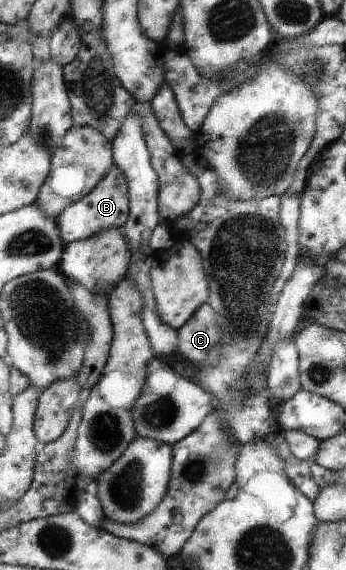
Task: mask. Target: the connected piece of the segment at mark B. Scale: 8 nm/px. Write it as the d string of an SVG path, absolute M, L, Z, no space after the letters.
M114 165L89 195L70 205L63 215L60 215L59 222L64 239L70 244L111 228L123 228L129 215L131 206L128 204L128 178L124 176L119 166Z

